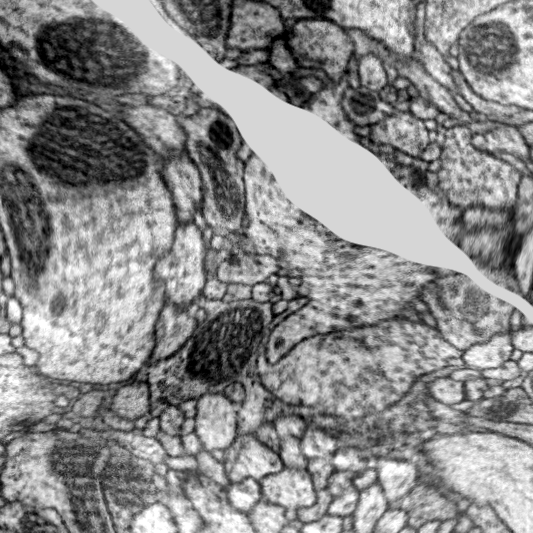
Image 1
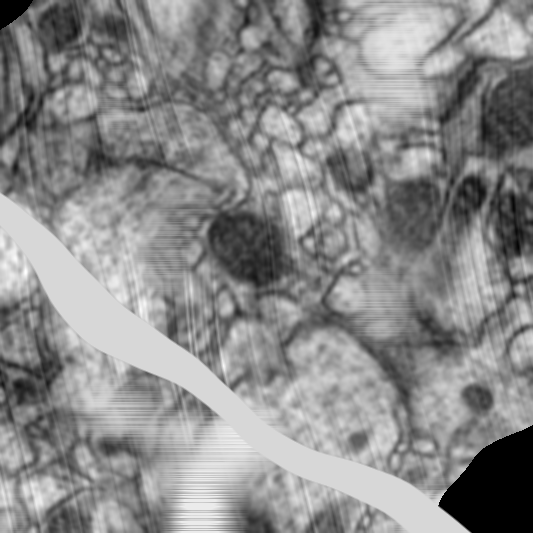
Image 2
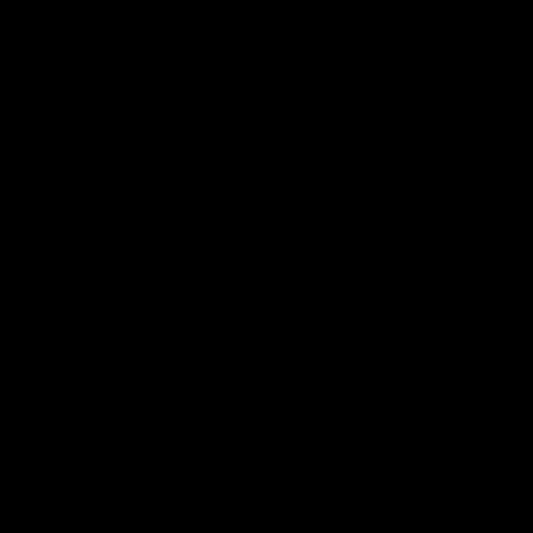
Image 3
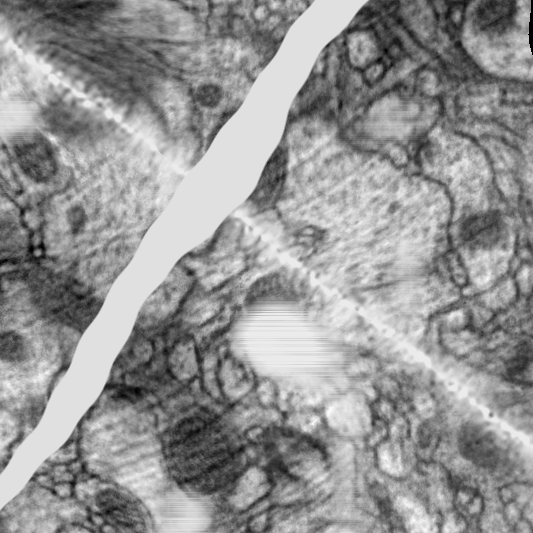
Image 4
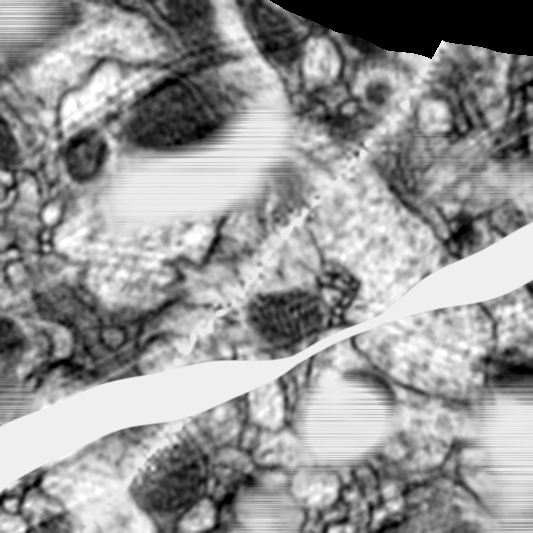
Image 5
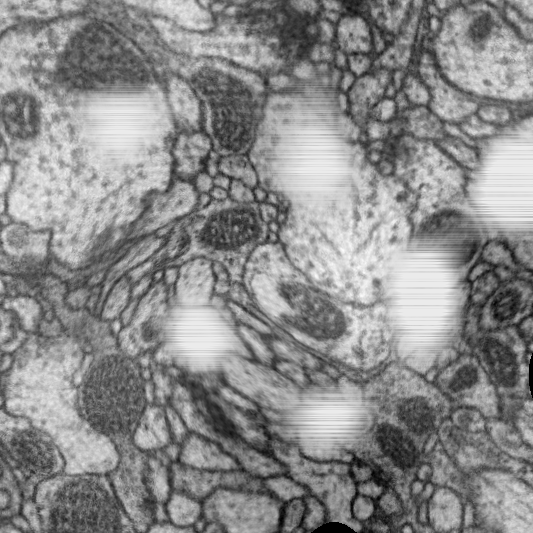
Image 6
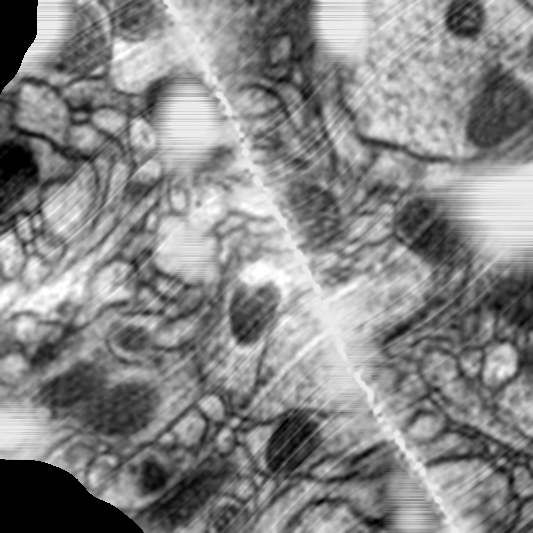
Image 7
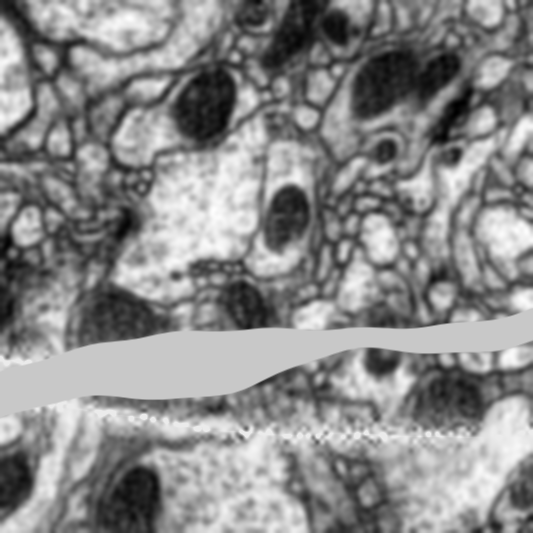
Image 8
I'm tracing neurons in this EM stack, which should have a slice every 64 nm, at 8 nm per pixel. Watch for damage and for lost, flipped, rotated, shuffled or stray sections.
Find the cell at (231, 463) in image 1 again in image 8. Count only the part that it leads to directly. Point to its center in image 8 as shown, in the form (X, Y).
(357, 289)

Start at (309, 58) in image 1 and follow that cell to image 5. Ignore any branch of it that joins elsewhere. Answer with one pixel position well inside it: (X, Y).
(377, 84)

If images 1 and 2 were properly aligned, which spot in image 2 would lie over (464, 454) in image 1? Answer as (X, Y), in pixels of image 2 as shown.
(179, 25)

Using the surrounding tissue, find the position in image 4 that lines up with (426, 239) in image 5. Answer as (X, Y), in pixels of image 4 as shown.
(386, 174)

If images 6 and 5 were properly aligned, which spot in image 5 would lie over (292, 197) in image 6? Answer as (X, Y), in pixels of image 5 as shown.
(362, 278)

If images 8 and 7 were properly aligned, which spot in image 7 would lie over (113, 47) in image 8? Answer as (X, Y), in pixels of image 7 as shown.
(346, 507)

